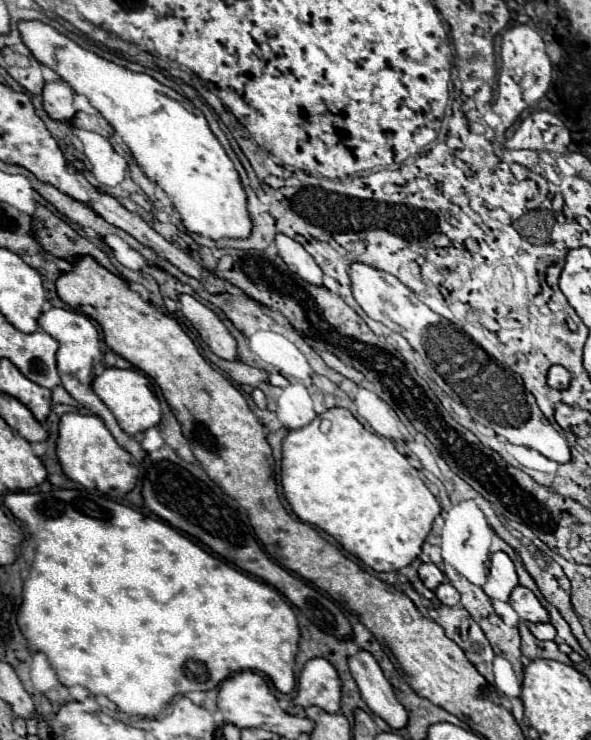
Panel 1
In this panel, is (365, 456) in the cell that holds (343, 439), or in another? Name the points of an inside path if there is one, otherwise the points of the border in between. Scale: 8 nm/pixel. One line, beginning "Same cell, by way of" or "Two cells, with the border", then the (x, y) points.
Same cell, by way of (357, 448)

